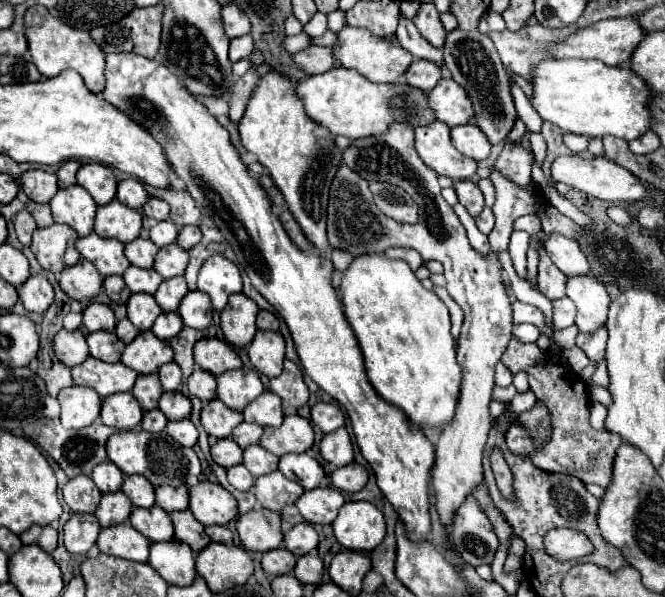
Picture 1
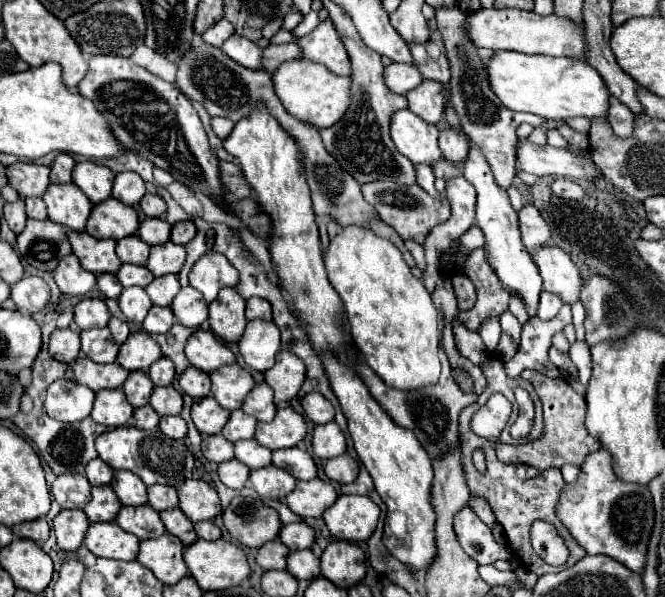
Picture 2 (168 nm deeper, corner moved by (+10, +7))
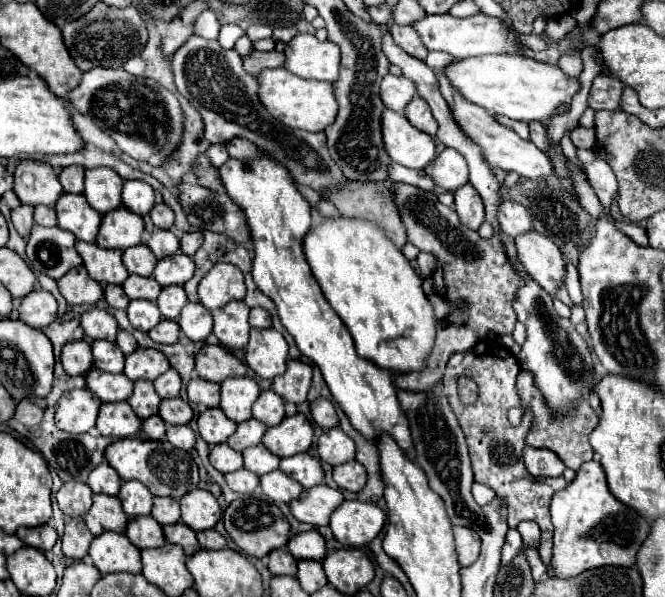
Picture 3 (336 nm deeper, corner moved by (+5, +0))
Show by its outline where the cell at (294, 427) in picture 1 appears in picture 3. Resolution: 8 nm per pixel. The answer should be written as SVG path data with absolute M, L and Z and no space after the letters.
M298 412L294 416L286 416L278 426L268 428L262 438L262 444L276 456L286 458L306 452L312 444L312 438L314 438L312 424L304 414Z

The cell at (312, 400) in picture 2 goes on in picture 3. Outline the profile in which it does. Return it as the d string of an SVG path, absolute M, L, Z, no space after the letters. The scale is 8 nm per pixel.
M316 398L312 404L310 404L310 410L312 410L312 418L314 422L320 426L320 428L334 428L338 426L338 416L336 416L336 410L334 410L334 404L326 398Z

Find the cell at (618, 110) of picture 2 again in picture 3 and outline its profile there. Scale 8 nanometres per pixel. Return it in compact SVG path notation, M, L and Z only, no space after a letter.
M600 72L594 78L588 106L594 110L618 110L620 108L620 94L624 84L614 78L610 72Z

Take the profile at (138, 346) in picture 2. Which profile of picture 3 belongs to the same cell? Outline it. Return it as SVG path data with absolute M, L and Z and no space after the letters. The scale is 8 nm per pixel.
M138 348L132 354L126 356L124 374L136 382L136 380L156 380L160 374L164 374L170 368L170 362L166 362L166 356L160 350L154 348Z

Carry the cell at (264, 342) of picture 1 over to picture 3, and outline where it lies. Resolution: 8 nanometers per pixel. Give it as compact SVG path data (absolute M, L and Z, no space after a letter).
M264 328L258 332L252 330L246 346L246 362L260 378L272 380L274 376L284 374L288 362L288 344L284 336L274 328Z

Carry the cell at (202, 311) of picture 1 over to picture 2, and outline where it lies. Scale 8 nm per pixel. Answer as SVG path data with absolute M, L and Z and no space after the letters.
M191 285L181 287L181 291L175 295L171 309L181 325L197 329L207 319L207 301L205 297L193 289Z

